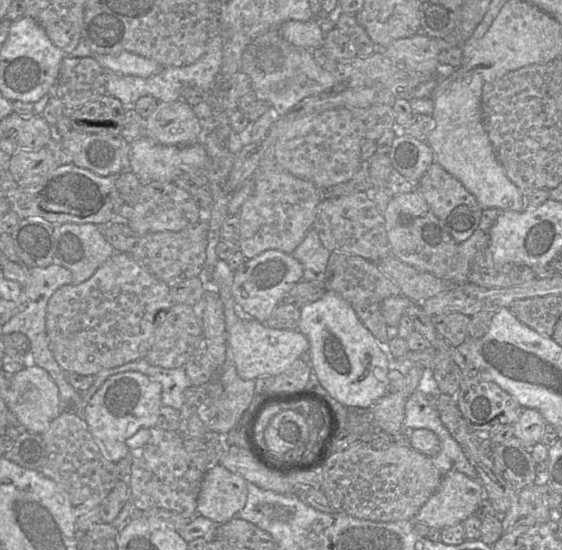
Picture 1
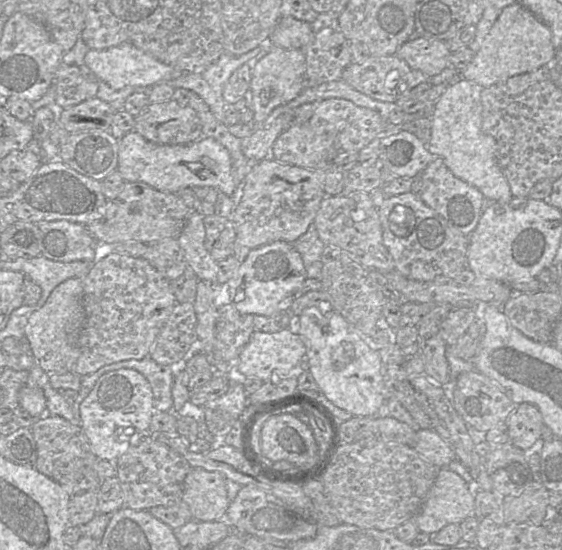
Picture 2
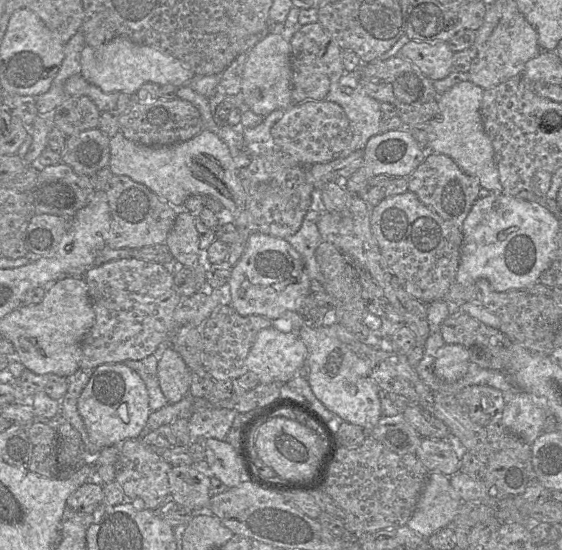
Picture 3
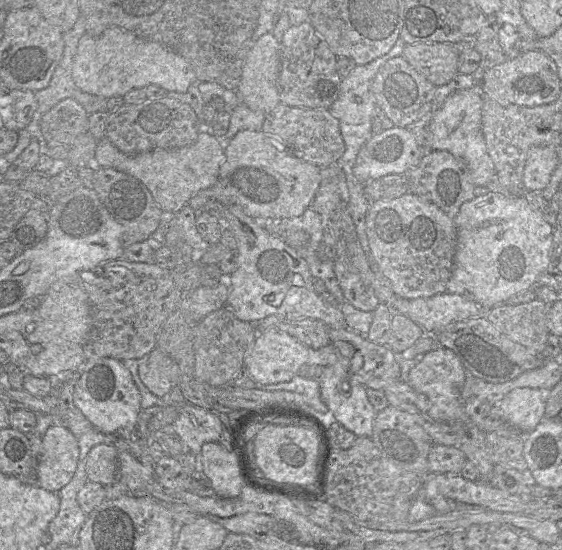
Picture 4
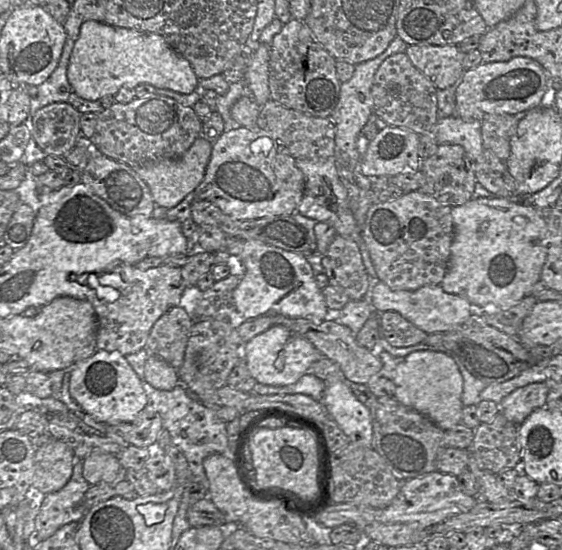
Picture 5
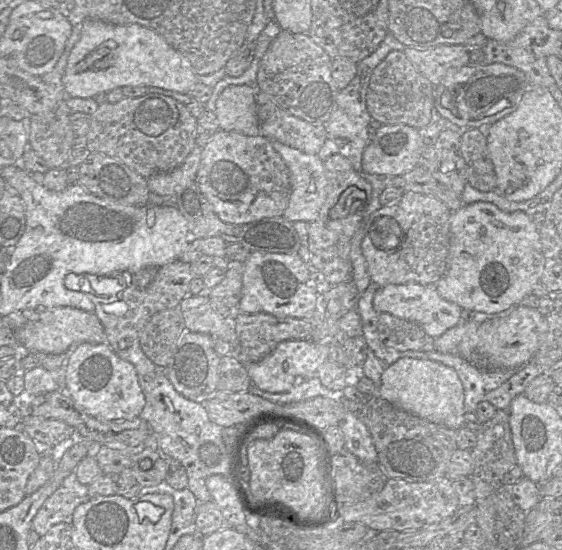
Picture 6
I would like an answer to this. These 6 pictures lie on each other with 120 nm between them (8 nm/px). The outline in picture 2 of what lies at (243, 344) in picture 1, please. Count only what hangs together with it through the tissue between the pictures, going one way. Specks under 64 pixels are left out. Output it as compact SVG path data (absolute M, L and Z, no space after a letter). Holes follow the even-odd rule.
M192 210L177 240L188 267L195 272L198 279L216 282L217 261L211 257L204 245L206 233L204 217L196 210ZM288 329L275 333L257 331L251 335L237 359L236 374L239 377L259 378L267 382L293 373L306 354L307 348L302 337Z

